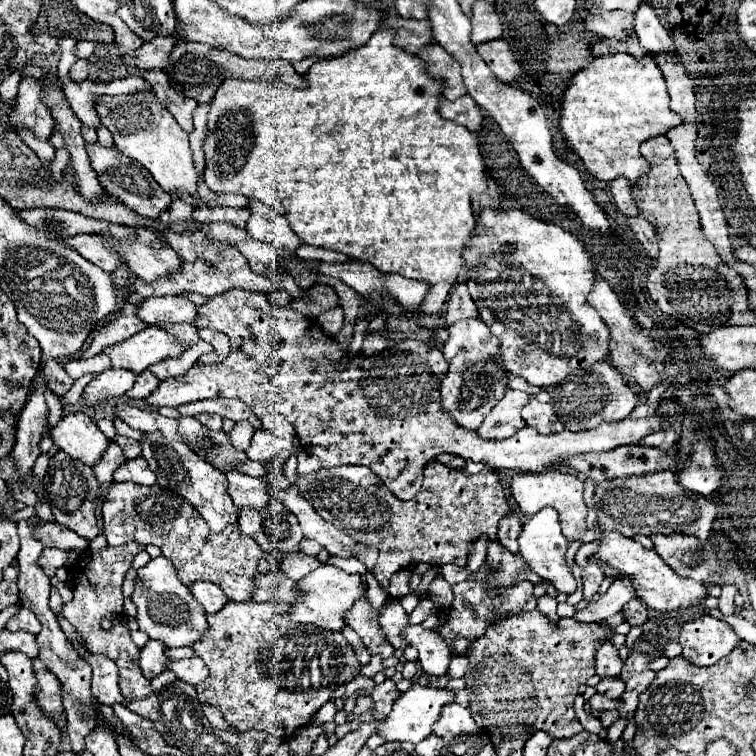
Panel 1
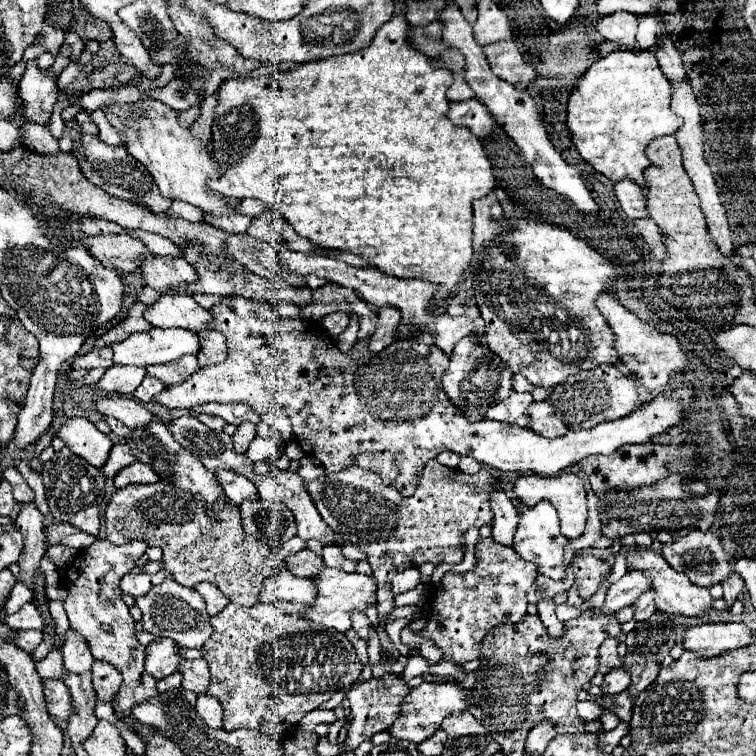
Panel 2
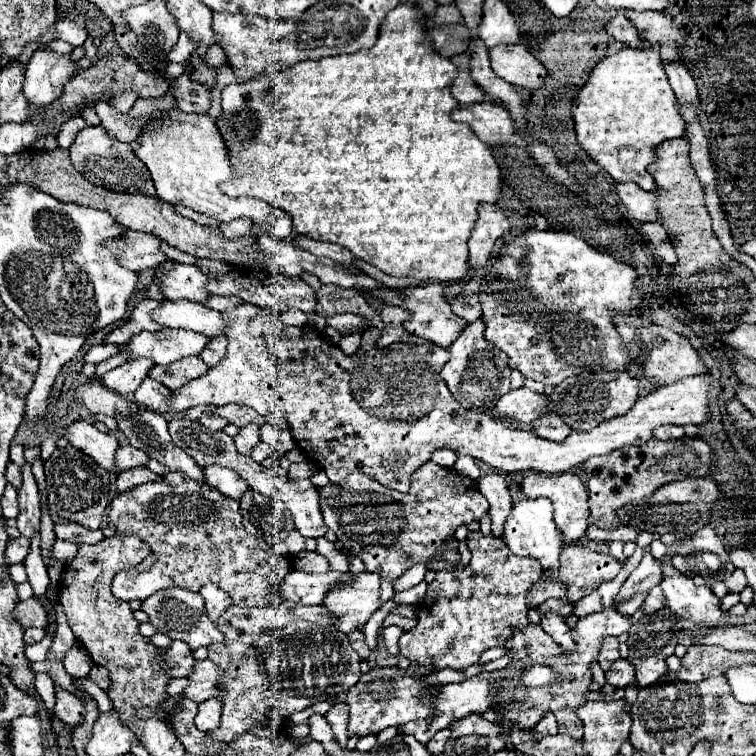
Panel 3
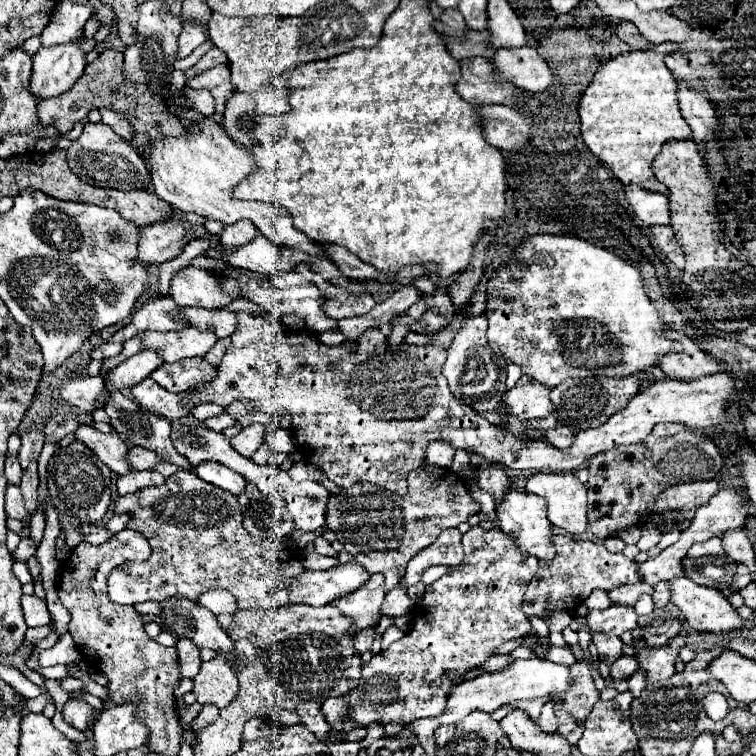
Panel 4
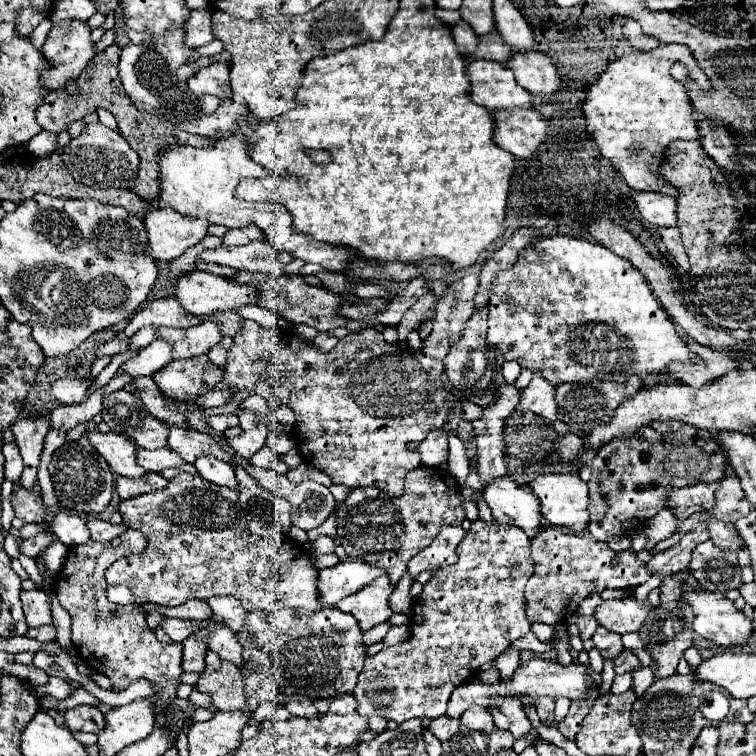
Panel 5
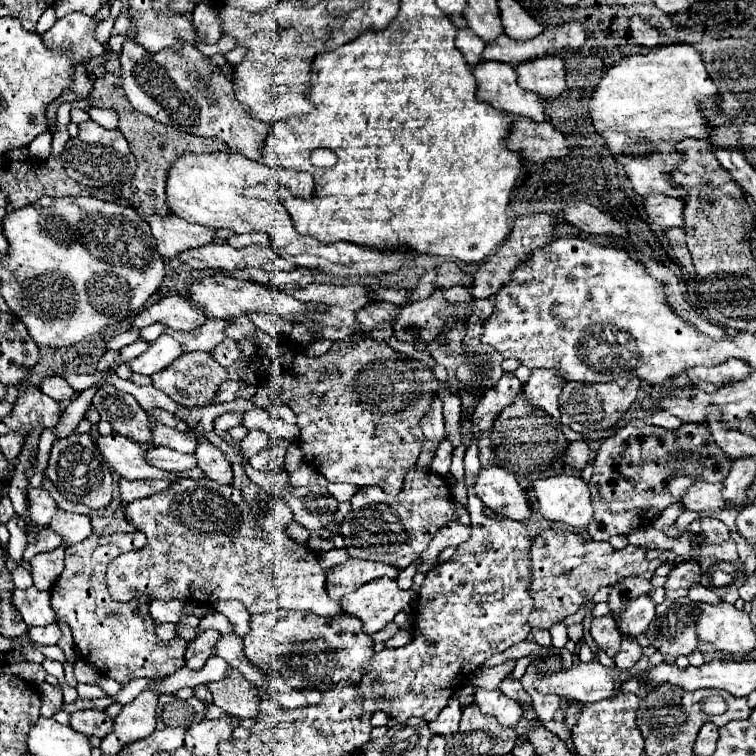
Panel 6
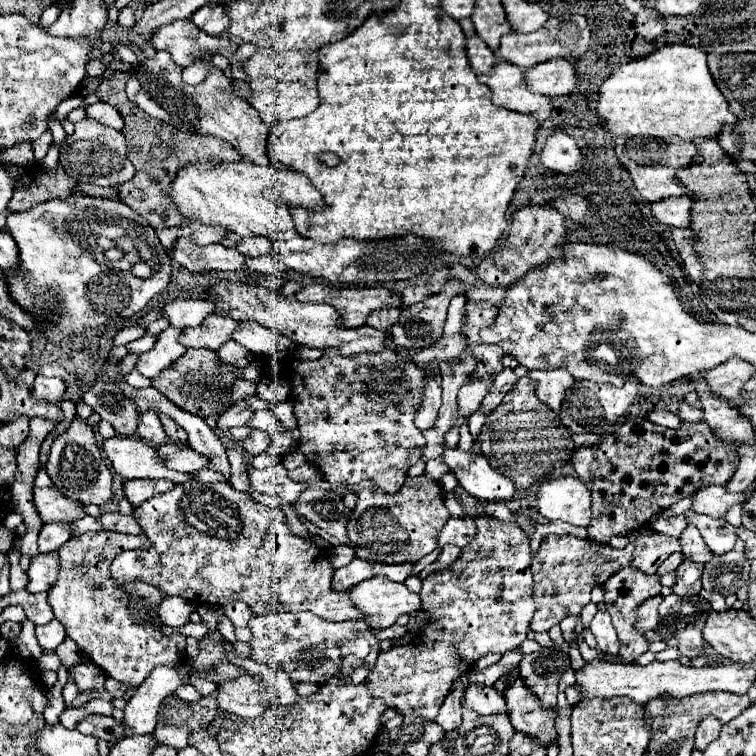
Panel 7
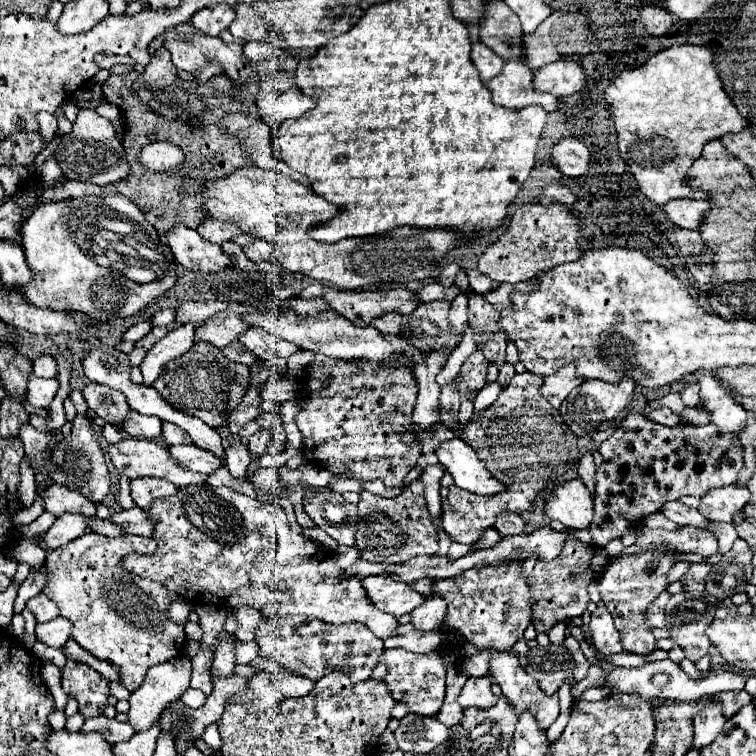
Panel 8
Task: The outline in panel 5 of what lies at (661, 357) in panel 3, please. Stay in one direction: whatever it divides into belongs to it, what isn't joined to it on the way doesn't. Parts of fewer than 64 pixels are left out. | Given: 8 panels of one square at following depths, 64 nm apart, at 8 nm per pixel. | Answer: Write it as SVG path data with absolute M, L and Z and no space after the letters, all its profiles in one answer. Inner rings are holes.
M698 344L694 346L694 350L702 354L702 364L670 364L670 374L692 388L706 388L718 376L730 370L742 370L740 362L732 358L730 352L712 350L708 346L698 346Z

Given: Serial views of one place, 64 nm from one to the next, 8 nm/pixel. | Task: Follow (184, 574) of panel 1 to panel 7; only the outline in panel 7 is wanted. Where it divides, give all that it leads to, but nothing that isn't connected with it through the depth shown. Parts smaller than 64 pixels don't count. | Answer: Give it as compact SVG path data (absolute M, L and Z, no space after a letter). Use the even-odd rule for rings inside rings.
M188 480L186 484L178 484L172 492L166 492L162 496L154 496L152 500L148 500L146 504L134 508L134 514L138 518L138 524L144 528L146 536L154 542L154 546L150 550L130 550L130 552L122 552L110 566L110 572L112 572L112 578L116 584L126 584L130 580L144 580L148 584L154 584L158 586L164 594L168 596L182 596L186 598L188 602L198 600L200 604L212 604L212 606L224 606L228 602L246 602L256 614L270 614L270 612L306 612L310 610L312 614L328 620L328 622L346 622L346 620L360 620L360 622L366 622L370 624L372 618L366 616L350 598L350 592L352 588L348 590L342 590L342 592L336 592L332 588L332 576L334 576L334 568L328 566L328 560L322 552L320 546L316 546L314 542L311 542L308 538L300 538L292 534L287 526L287 519L281 508L269 508L259 502L256 502L246 492L238 492L234 490L230 484L226 482L216 482L216 484L202 484L198 480Z

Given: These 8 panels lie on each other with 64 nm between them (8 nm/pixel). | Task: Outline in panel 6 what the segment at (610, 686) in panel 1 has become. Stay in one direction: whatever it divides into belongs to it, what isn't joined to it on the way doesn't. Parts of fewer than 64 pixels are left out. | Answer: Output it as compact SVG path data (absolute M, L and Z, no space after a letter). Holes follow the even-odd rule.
M622 632L622 648L614 658L616 666L622 670L630 670L640 660L640 656L642 656L642 646L636 642L636 638Z

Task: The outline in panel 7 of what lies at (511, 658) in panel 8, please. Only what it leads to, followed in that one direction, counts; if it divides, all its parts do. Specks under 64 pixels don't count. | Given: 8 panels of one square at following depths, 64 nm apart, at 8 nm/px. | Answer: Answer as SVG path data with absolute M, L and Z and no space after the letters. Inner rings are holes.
M508 670L502 678L506 680L504 698L508 704L510 720L516 730L530 732L532 736L538 736L542 744L550 744L550 740L556 738L554 720L558 716L558 708L542 708L540 698L526 686L522 676L510 678L514 670Z

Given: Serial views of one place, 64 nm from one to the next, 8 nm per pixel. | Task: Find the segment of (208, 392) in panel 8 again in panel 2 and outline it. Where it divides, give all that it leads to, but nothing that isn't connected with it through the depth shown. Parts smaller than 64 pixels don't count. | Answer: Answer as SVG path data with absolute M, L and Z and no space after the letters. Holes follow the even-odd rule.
M194 354L190 356L182 356L180 360L174 360L170 364L160 364L160 366L148 366L146 368L150 376L162 380L166 386L176 386L184 380L188 380L194 372L200 370L198 360Z

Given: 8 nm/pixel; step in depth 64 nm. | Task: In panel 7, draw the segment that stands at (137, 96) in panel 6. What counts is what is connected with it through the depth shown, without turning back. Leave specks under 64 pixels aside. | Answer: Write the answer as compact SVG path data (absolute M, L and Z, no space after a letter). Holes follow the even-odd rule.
M156 52L154 58L142 58L142 62L134 68L132 78L126 84L126 94L152 118L160 118L162 122L190 132L210 132L218 138L228 140L238 148L238 152L242 152L244 158L258 166L284 168L270 162L268 158L268 126L258 118L258 112L248 102L234 96L232 80L216 68L212 68L210 76L202 84L188 86L182 80L182 68L174 64L170 54Z

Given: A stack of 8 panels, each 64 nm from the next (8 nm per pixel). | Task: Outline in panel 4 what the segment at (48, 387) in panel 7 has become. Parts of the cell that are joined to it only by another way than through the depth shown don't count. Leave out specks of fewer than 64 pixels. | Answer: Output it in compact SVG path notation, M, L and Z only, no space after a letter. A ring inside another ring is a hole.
M104 376L76 378L76 380L66 380L60 384L62 400L80 410L92 410L98 398L100 402L106 402L108 396L102 396L102 392L104 392Z

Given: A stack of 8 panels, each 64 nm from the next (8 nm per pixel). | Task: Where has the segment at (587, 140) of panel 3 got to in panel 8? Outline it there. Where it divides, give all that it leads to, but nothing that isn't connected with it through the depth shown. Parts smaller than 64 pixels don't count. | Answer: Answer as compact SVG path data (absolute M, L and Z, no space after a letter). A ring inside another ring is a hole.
M672 46L650 56L650 60L634 70L622 72L616 82L606 90L606 102L614 114L614 124L618 132L618 148L624 162L630 166L640 190L652 202L664 206L670 200L690 198L690 200L710 200L710 194L692 188L688 180L688 168L700 156L702 146L710 140L722 138L730 132L742 132L750 128L750 122L742 118L732 98L726 94L716 68L716 50L710 46Z

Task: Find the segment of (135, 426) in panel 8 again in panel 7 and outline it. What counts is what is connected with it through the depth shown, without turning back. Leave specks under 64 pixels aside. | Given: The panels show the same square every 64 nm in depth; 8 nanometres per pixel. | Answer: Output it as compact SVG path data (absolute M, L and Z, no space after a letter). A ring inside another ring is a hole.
M148 412L148 414L138 416L138 430L136 432L138 432L136 436L140 436L146 442L152 442L156 446L170 442L168 436L162 430L162 424L160 424L158 414L154 414L154 412Z

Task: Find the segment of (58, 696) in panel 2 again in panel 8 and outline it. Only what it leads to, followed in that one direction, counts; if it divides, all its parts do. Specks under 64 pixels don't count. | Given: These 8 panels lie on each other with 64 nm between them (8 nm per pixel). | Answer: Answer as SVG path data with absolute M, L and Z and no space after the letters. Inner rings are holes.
M98 716L94 720L86 720L82 726L82 732L100 732L102 736L106 736L110 744L118 744L118 742L130 740L134 734L134 728L128 722L118 722L106 716Z

